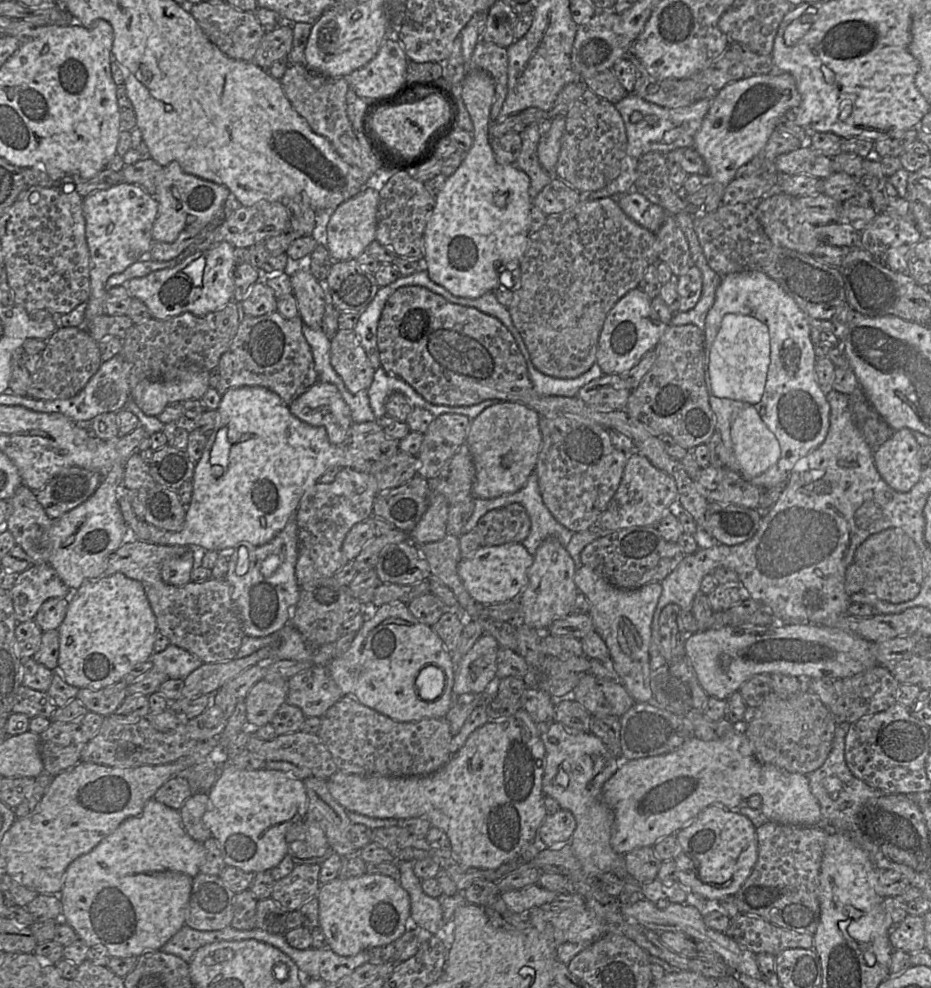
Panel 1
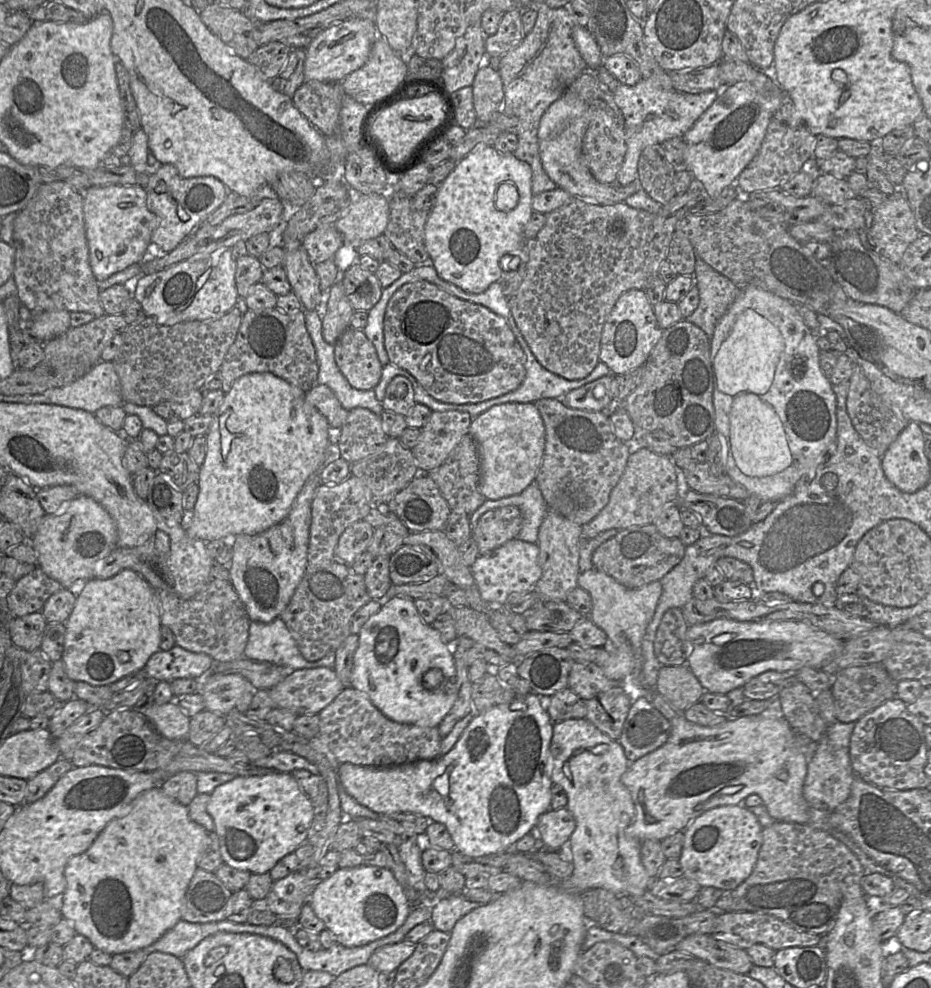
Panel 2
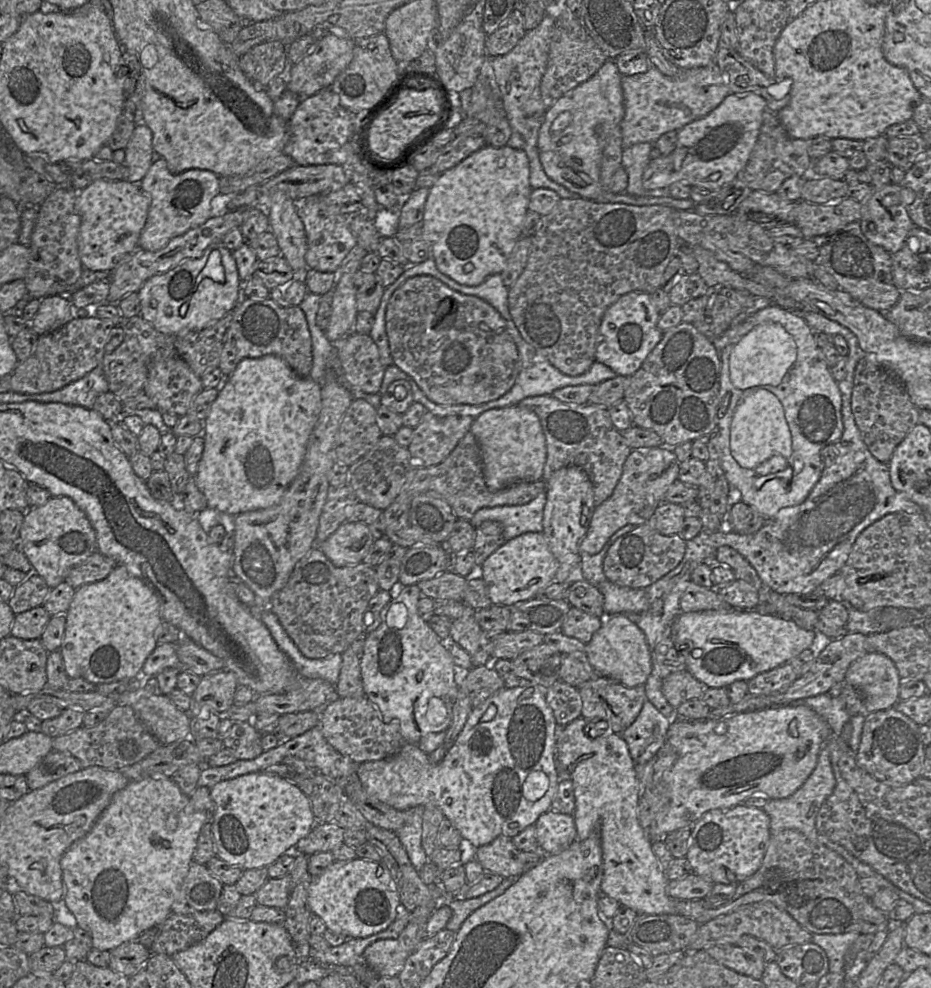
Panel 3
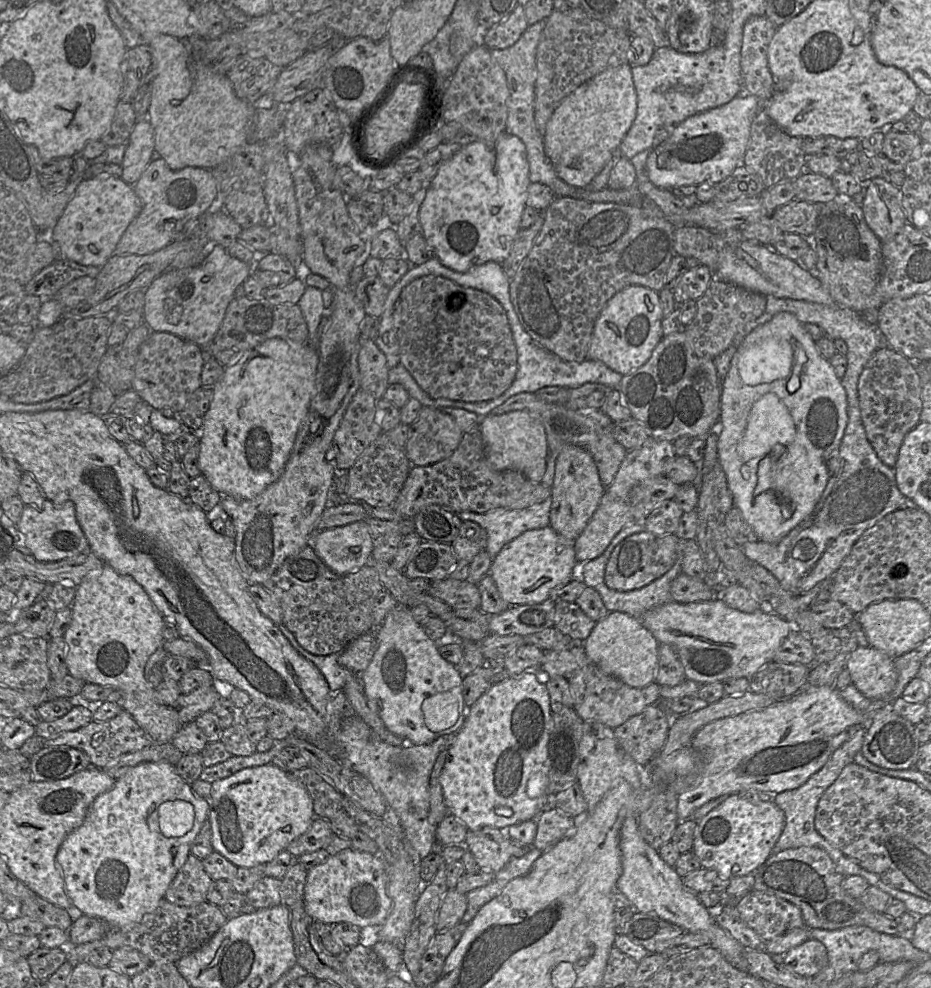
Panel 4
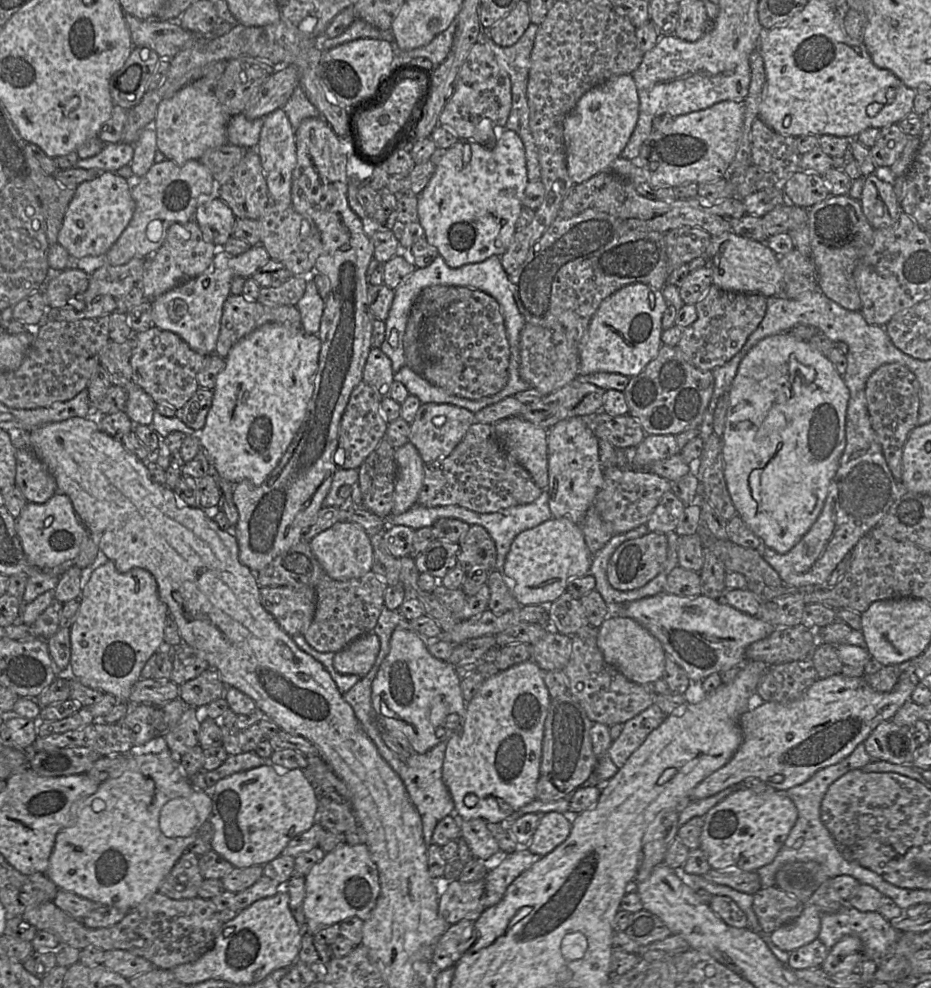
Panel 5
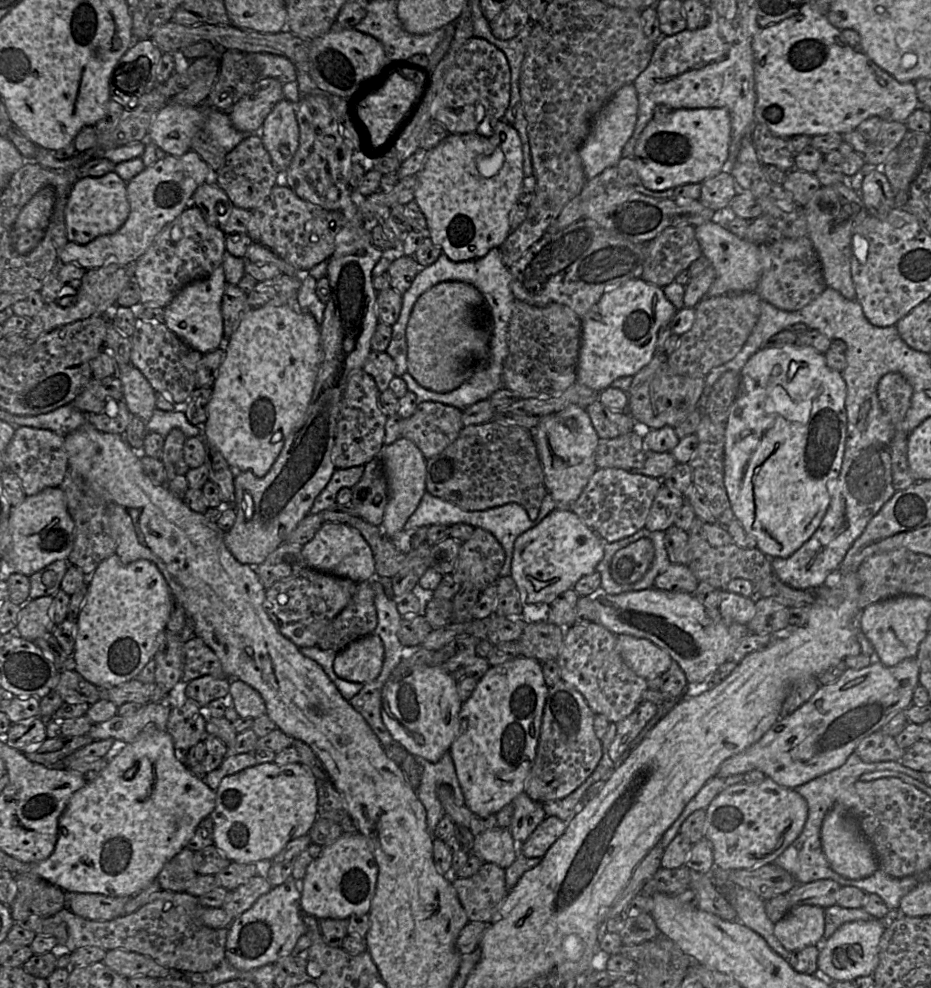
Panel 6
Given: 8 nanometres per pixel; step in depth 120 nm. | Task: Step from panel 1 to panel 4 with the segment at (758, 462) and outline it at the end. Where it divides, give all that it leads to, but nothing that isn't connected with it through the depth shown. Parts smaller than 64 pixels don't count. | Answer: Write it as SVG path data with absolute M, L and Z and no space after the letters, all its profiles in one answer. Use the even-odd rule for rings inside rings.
M766 393L751 408L737 452L743 461L764 457L775 444L787 446L794 436L795 425L787 407L776 394Z

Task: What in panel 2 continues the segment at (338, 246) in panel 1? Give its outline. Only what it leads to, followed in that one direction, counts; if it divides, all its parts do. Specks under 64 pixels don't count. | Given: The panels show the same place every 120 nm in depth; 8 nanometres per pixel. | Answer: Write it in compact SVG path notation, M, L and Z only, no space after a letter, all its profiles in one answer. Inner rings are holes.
M362 194L356 202L350 203L334 226L342 234L344 243L357 250L364 241L384 233L389 211L389 202L381 194Z

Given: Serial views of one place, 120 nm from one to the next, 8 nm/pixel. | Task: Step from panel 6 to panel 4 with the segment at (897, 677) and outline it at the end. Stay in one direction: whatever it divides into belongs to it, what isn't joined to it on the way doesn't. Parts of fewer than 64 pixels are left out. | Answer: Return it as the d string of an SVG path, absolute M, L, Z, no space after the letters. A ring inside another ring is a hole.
M834 685L804 688L790 698L775 701L770 706L747 711L710 722L700 728L691 740L691 747L701 756L702 767L696 784L677 795L679 822L689 819L705 803L723 795L750 789L781 793L803 785L820 770L829 756L860 728L868 729L871 714L853 708Z

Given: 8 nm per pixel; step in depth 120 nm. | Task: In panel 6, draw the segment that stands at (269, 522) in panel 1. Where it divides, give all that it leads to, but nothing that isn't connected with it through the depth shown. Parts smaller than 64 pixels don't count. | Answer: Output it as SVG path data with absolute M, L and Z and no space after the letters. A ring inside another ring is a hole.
M296 298L289 299L286 304L267 303L251 309L228 339L225 358L212 387L209 417L201 427L201 438L215 446L231 468L264 477L287 437L304 419L321 362L320 326L312 314L300 308Z

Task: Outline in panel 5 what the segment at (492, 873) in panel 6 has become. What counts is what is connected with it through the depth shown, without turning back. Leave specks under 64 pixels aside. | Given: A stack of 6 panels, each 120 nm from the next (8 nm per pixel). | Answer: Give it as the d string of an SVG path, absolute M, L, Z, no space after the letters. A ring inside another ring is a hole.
M444 876L434 878L439 895L439 913L449 923L462 920L475 922L485 908L481 904L484 893L484 879L474 882L461 882L459 879L448 882Z

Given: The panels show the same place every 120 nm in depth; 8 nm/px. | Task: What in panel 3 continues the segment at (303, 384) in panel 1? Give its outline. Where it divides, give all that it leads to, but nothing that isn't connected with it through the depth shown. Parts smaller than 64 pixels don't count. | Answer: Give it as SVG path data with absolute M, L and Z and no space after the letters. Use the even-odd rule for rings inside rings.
M271 298L246 299L232 310L233 318L224 335L218 368L226 379L244 358L259 358L268 354L281 357L301 377L309 377L312 369L312 339L304 312L299 306L282 307Z

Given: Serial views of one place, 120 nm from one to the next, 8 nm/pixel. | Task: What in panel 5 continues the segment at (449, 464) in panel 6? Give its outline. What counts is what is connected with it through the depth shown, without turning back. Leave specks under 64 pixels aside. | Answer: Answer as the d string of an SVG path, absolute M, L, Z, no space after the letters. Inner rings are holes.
M475 421L448 456L424 463L417 503L425 507L457 505L478 513L490 513L532 503L541 493L542 489L535 484L530 473L503 450L493 424Z

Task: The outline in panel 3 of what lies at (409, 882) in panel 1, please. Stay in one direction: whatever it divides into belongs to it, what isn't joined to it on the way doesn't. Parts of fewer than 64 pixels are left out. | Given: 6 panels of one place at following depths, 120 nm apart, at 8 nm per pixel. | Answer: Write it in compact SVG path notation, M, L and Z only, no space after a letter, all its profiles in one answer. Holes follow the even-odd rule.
M415 806L405 810L405 824L395 831L418 872L428 861L428 856L422 846L423 813L424 806Z

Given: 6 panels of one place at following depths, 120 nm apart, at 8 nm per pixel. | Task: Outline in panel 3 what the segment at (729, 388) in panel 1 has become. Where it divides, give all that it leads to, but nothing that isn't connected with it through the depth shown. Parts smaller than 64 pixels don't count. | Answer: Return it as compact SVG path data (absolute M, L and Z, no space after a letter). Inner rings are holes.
M775 322L755 326L734 344L729 356L729 371L732 384L738 389L777 386L796 360L797 347L793 337Z

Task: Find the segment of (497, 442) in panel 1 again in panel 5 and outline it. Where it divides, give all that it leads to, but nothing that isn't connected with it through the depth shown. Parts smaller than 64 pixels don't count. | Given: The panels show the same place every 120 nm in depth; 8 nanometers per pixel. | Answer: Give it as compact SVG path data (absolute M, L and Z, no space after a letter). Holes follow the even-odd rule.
M520 415L493 424L496 437L510 459L522 465L542 490L548 487L548 429Z

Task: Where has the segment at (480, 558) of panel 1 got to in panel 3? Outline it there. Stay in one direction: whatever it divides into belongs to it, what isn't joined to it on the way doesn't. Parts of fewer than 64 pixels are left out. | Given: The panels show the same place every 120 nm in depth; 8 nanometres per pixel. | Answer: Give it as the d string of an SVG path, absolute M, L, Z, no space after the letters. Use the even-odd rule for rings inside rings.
M526 532L493 552L478 568L477 574L486 584L492 605L516 607L518 603L535 598L536 594L549 586L555 578L558 561L549 550L542 532Z

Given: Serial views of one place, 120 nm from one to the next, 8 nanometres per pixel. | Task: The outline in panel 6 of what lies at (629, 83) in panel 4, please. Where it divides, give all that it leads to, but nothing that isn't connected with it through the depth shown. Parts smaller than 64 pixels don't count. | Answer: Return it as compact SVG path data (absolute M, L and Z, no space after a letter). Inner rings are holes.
M633 83L622 86L595 115L590 131L579 148L584 174L592 179L605 168L615 166L621 158L624 145L635 129L638 113L638 96Z

